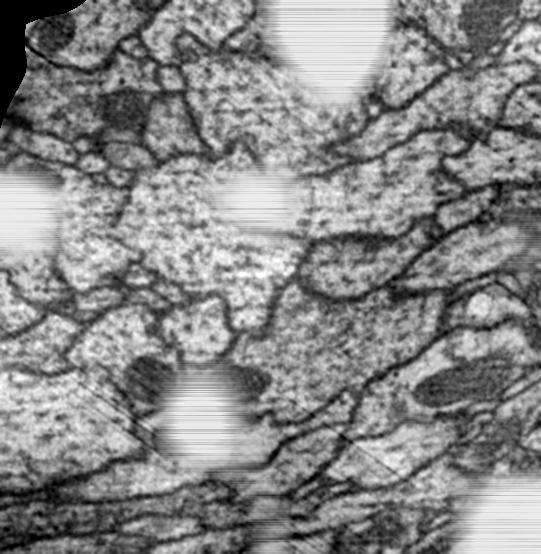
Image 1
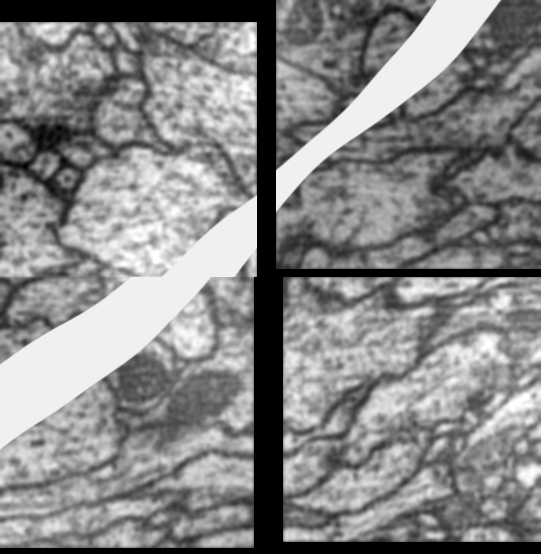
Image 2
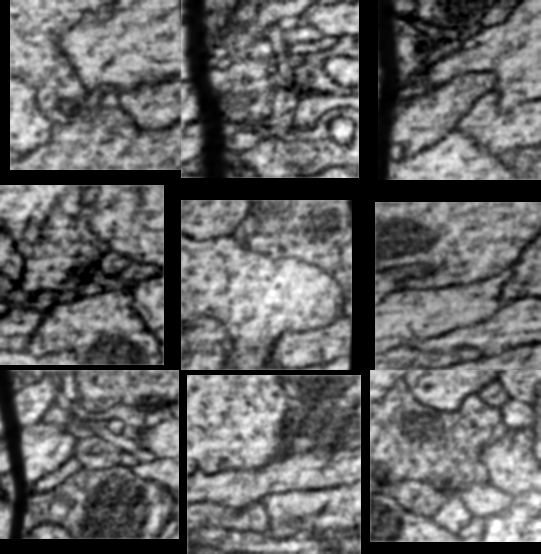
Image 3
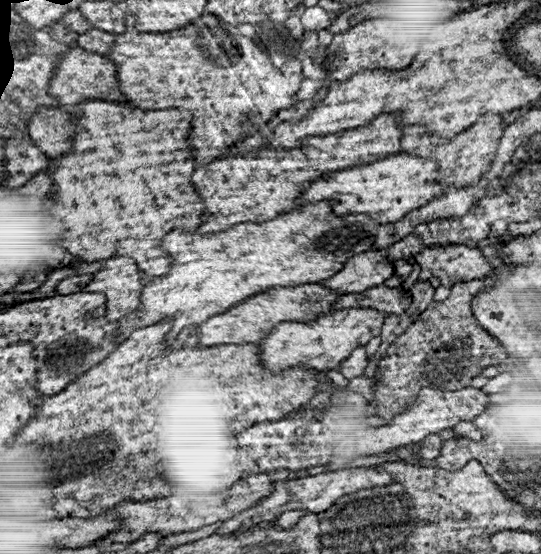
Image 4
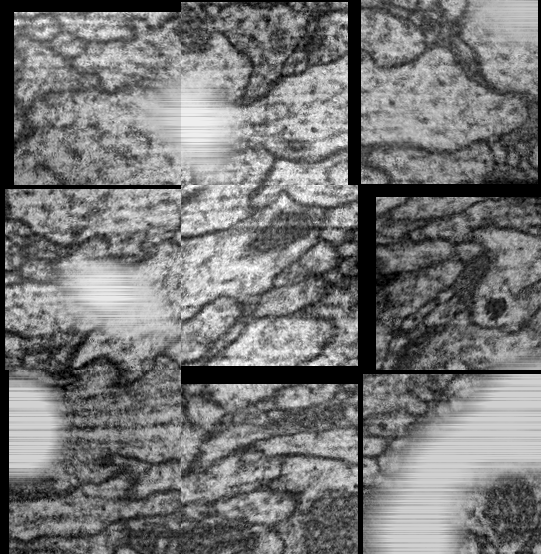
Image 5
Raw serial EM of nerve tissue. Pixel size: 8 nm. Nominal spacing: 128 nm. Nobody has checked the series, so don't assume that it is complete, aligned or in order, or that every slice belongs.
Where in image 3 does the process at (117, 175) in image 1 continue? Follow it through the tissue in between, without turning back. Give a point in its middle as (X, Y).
(472, 533)

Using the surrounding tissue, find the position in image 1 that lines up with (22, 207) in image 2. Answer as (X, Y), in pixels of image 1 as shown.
(69, 199)

